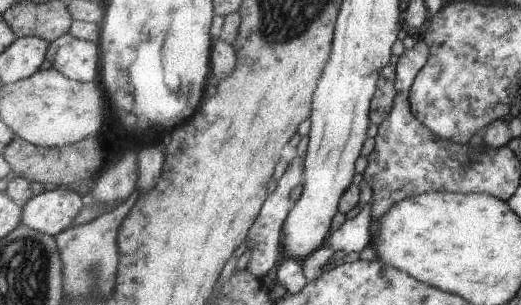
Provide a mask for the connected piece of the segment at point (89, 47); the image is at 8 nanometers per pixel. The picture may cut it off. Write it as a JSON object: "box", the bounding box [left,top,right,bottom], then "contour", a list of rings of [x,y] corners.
{"box":[47,33,99,82],"contour":[[[71,33],[51,43],[47,60],[76,81],[91,82],[99,76],[99,46],[93,41],[75,38]]]}

